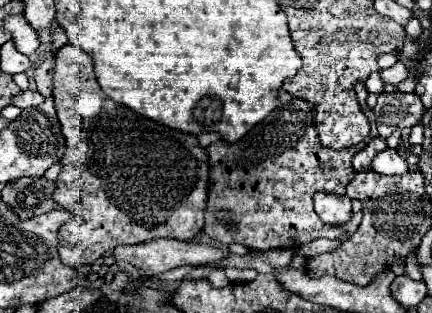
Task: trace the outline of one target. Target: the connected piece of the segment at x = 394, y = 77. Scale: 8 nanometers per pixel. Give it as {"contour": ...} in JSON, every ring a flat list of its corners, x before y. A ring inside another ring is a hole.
{"contour":[[398,60,394,66,386,68,386,70,380,70,380,76,384,80,384,84,400,84,402,80,408,78,408,68]]}

